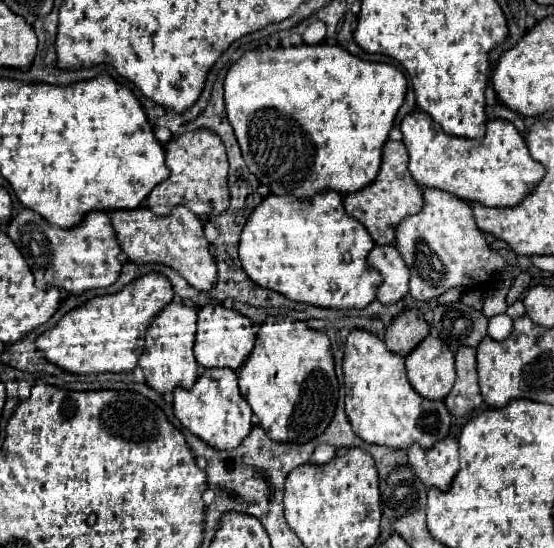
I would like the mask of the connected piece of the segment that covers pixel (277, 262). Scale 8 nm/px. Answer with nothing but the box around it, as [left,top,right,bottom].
[238,191,382,309]

